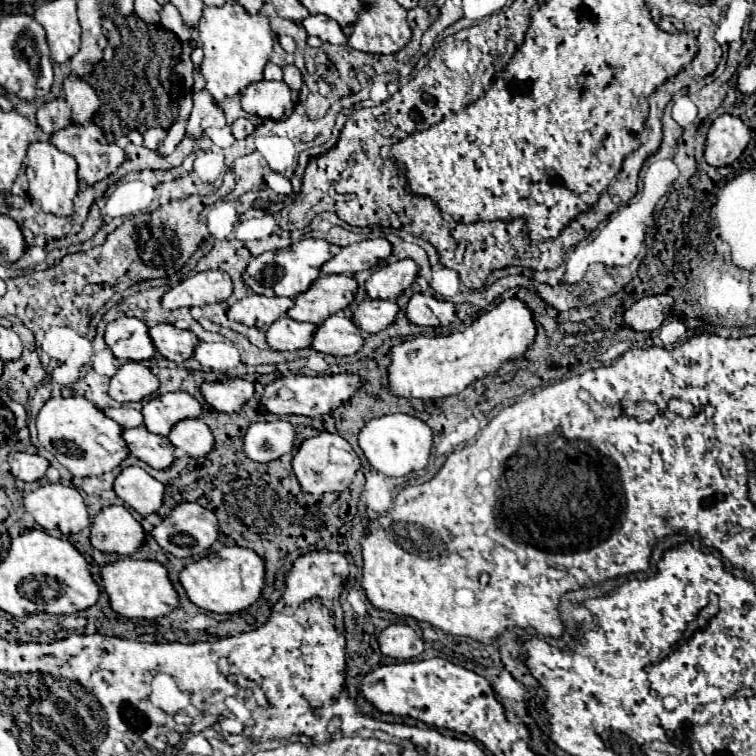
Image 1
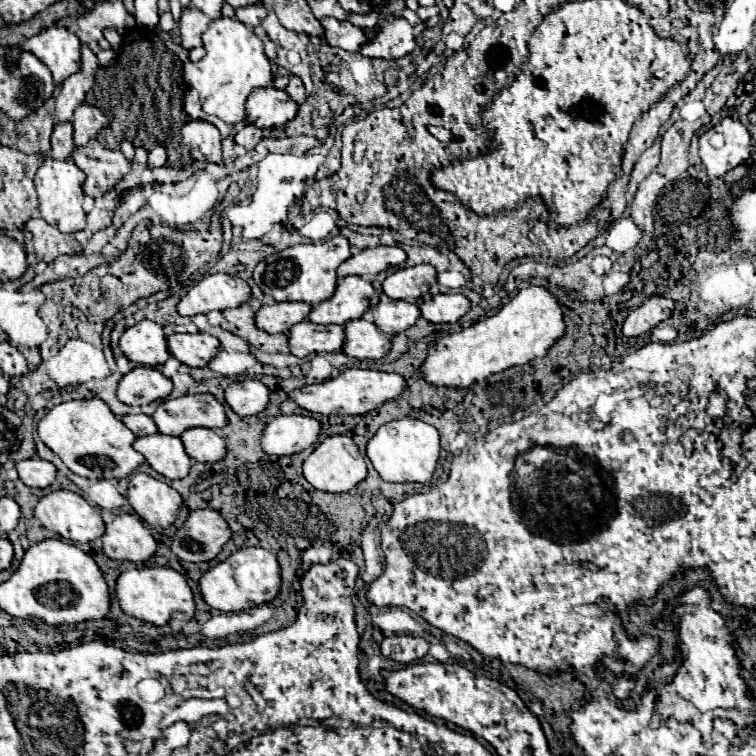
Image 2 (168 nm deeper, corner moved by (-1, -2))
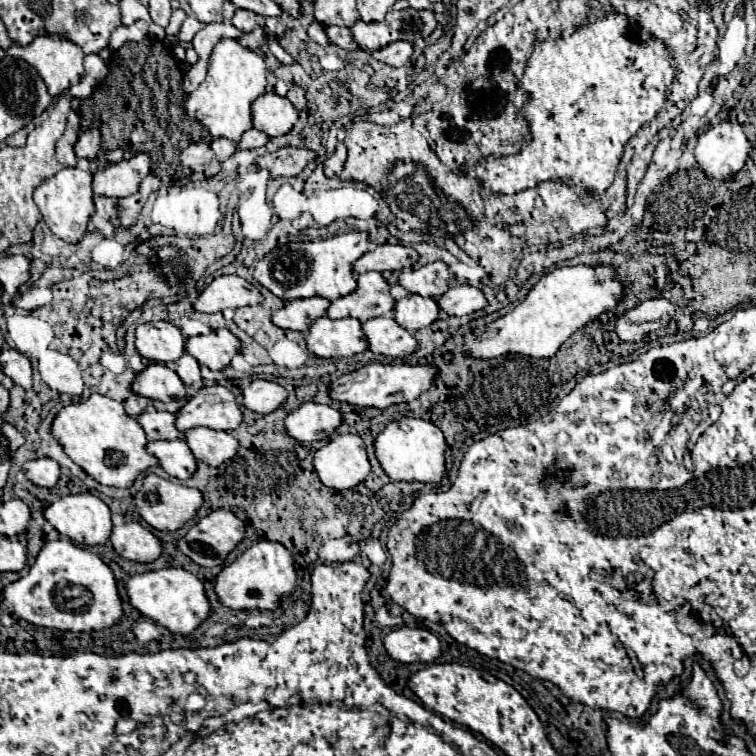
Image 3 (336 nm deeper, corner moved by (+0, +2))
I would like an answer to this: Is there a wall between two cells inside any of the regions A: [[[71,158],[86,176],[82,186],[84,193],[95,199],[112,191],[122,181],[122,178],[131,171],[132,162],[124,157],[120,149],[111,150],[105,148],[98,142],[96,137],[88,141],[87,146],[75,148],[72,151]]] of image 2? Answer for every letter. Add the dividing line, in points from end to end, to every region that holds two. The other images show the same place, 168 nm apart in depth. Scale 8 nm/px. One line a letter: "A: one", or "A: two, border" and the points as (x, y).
A: one

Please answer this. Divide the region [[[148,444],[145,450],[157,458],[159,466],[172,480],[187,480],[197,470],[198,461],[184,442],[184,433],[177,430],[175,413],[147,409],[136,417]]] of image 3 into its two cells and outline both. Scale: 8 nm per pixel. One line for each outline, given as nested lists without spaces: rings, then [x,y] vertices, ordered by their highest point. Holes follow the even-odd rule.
[[[147,409],[136,417],[147,441],[184,439],[184,433],[177,430],[174,421],[175,413]]]
[[[184,439],[148,441],[145,450],[157,458],[159,466],[172,480],[187,480],[197,470],[198,461]]]

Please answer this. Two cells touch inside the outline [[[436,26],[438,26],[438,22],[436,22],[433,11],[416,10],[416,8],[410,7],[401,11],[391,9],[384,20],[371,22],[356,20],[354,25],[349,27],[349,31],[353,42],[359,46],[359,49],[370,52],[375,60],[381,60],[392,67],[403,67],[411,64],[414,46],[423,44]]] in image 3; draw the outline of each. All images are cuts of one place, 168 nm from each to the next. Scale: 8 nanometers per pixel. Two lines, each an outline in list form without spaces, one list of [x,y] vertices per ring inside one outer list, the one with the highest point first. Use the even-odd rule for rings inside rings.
[[[410,7],[401,11],[391,9],[384,20],[356,20],[354,25],[349,27],[349,31],[359,49],[371,53],[395,41],[407,41],[414,46],[421,45],[436,26],[438,22],[433,11]]]
[[[395,41],[383,46],[383,49],[374,50],[371,52],[371,56],[375,60],[381,60],[381,62],[389,64],[389,66],[403,67],[411,64],[413,48],[414,45],[407,41]]]

